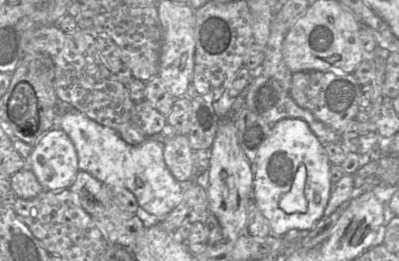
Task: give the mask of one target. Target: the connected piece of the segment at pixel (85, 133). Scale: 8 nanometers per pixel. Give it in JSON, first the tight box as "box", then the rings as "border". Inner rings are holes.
{"box":[56,108,184,218],"border":[[[71,108],[58,114],[56,126],[67,133],[75,145],[79,170],[90,173],[107,186],[127,188],[148,214],[164,218],[182,201],[184,186],[174,178],[164,161],[163,141],[147,138],[140,145],[127,144],[116,130]]]}

